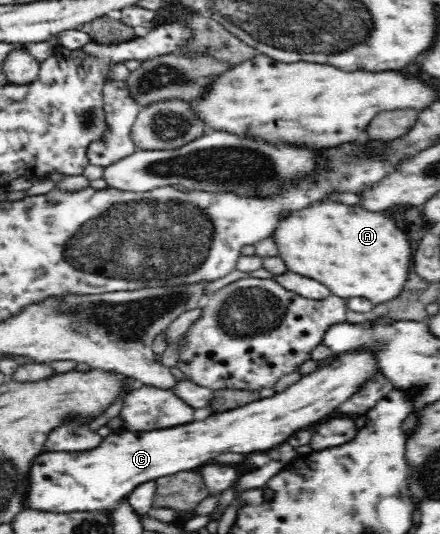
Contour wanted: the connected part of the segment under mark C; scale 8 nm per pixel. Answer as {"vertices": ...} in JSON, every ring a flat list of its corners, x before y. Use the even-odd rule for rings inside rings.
{"vertices":[[351,352,335,355,335,360,313,373,302,376,299,381,280,393,261,398,252,403,226,410,213,412,204,420,196,420,175,428,153,429,150,431,119,430,112,432,97,448,79,452,51,452,45,450,41,456,33,459,29,470,29,490,24,494,24,508,33,508,39,512,69,514,69,512,110,512,117,503,131,494,137,486,147,482,171,476,183,471,197,470,202,464,213,462,217,455,224,452,236,452,242,455,268,452,275,449,297,430,307,428,309,424,325,418,344,403,357,389,363,386,378,366,370,352]]}

